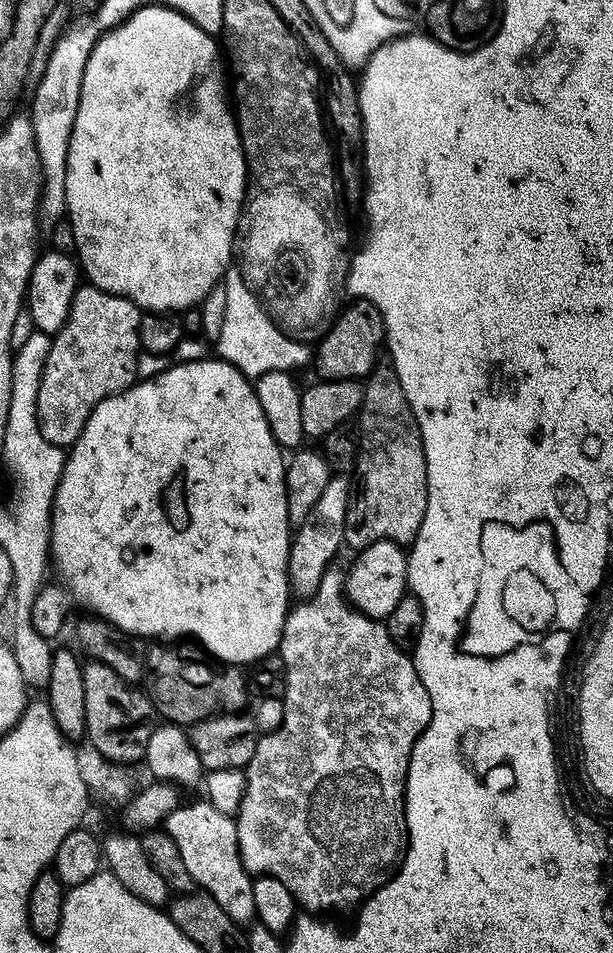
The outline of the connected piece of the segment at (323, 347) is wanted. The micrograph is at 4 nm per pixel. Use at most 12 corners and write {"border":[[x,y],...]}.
{"border":[[350,304],[314,348],[320,380],[360,380],[386,340],[378,306]]}

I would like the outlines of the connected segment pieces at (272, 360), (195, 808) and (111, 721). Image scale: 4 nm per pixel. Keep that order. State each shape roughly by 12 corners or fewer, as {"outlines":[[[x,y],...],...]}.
{"outlines":[[[229,267],[219,359],[243,376],[292,372],[310,348]],[[212,802],[177,806],[163,827],[187,879],[233,918],[254,912],[236,821]],[[100,660],[82,668],[85,733],[108,760],[141,761],[149,695]]]}

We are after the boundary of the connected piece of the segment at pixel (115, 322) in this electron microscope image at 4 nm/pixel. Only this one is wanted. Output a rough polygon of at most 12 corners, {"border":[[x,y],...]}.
{"border":[[77,287],[38,426],[55,448],[137,383],[142,309]]}

